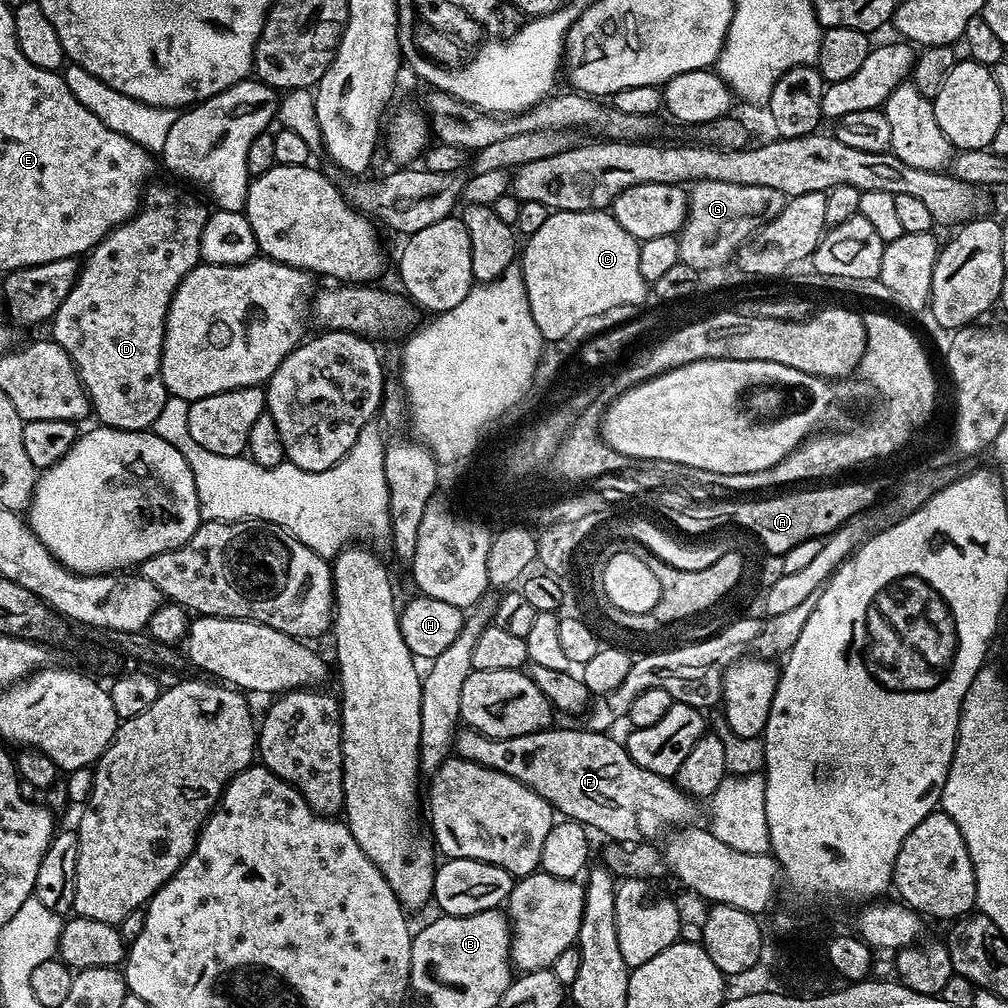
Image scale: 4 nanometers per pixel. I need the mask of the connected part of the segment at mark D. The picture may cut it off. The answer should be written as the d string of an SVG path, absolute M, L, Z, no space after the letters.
M156 183L145 187L140 211L103 236L83 257L80 273L70 294L66 294L62 306L58 306L56 315L50 321L51 339L62 346L72 359L72 365L84 383L91 411L94 416L96 412L100 419L97 421L105 428L127 432L151 429L154 418L158 418L162 406L166 406L168 401L168 391L162 382L166 314L182 278L186 278L186 274L201 263L202 230L210 215L209 205L199 195L191 196L180 188Z

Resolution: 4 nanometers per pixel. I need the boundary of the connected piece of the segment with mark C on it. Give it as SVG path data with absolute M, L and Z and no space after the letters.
M601 210L599 212L553 212L549 211L546 223L540 227L534 235L527 237L525 246L522 248L522 255L519 257L518 266L524 275L526 282L526 294L530 298L530 314L534 314L534 322L538 326L538 330L544 335L545 341L557 340L562 338L564 334L574 330L581 322L591 321L593 318L603 317L605 314L615 312L617 310L631 309L631 304L640 304L647 296L650 296L650 286L642 278L642 273L638 271L638 250L640 249L638 241L630 234L626 234L626 230L622 230L622 226L618 226L618 222L612 216L611 211Z

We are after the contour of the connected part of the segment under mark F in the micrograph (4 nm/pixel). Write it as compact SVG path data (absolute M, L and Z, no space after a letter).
M464 726L456 733L454 752L461 760L478 762L490 770L510 774L522 786L534 790L561 817L577 820L593 833L601 832L609 841L623 842L631 846L655 841L659 832L679 830L691 825L696 816L697 801L687 796L669 777L654 774L654 770L642 770L634 758L630 758L627 747L608 736L607 732L592 732L585 726L579 728L545 728L534 734L518 734L518 738L490 738Z

